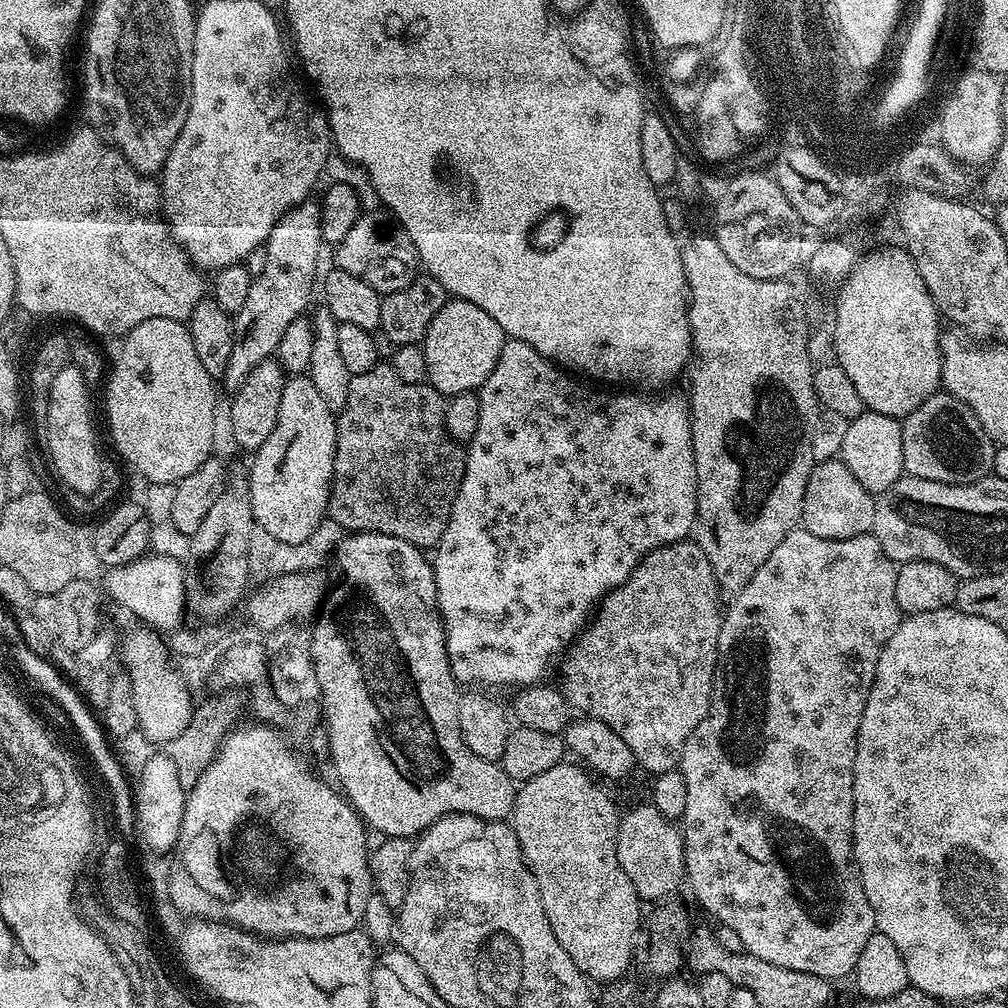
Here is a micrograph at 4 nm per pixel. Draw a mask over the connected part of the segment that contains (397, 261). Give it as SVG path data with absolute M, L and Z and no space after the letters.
M383 211L361 212L354 226L350 226L350 234L346 234L341 244L335 245L334 252L335 267L346 270L346 274L354 274L354 278L370 282L370 286L381 294L402 290L418 275L418 257L412 239L391 215Z

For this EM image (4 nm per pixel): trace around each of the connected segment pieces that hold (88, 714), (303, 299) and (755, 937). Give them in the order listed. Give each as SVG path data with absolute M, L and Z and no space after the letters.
M30 647L28 650L20 648L20 658L24 658L24 662L28 662L28 664L26 664L26 672L28 672L34 680L38 680L38 682L66 708L66 712L70 714L70 718L72 718L72 720L76 722L76 726L80 728L80 732L82 732L86 744L90 746L90 750L92 750L92 754L94 754L94 758L96 758L96 762L98 762L98 768L102 770L102 774L106 776L106 780L108 780L110 786L112 786L112 803L114 804L115 815L117 817L116 823L121 835L127 836L127 834L136 834L138 821L136 819L134 790L127 773L121 764L117 762L115 751L97 715L88 707L88 704L85 703L83 696L75 688L75 685L73 683L71 685L48 661L38 655L33 647Z
M305 202L291 208L270 232L270 238L262 249L264 269L261 270L260 276L258 272L253 279L250 298L246 298L242 310L234 316L234 350L230 350L230 363L226 366L226 374L222 378L222 384L229 390L240 388L242 382L246 382L250 370L254 370L254 366L273 359L278 350L278 342L282 342L286 326L301 319L309 311L312 287L315 284L317 287L318 273L321 271L320 248L324 247L320 206L316 202Z
M803 526L797 527L796 531L786 534L782 542L778 542L778 547L774 549L774 554L758 566L754 578L742 586L742 590L727 601L726 607L722 612L720 621L720 633L718 634L718 650L716 651L716 677L712 683L712 701L710 710L706 710L706 718L698 722L694 734L686 738L686 746L680 755L678 771L686 782L686 810L682 817L682 831L684 833L684 874L687 887L692 887L692 896L716 919L715 923L719 926L730 926L742 938L742 946L745 952L754 954L754 958L762 958L762 962L770 962L774 966L782 966L786 970L798 970L802 974L814 974L818 978L829 982L837 982L843 978L851 977L858 954L862 954L862 949L866 947L866 942L870 942L872 933L876 931L876 919L874 910L870 906L870 898L866 898L866 890L860 881L860 873L856 870L856 858L852 854L852 831L854 830L854 754L856 753L856 739L858 738L858 726L862 722L862 710L866 710L866 698L870 694L870 686L874 682L874 670L878 666L880 652L884 649L884 644L890 642L890 634L898 630L902 613L896 601L896 569L897 565L884 553L882 546L876 541L876 537L867 534L858 537L842 538L841 540L831 540L830 538L820 538L819 536L807 531Z

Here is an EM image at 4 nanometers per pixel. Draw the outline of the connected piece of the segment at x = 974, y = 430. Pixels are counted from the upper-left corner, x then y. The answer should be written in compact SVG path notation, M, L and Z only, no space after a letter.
M937 390L902 420L902 458L909 476L943 484L973 484L989 475L997 445L974 418L974 410L948 392Z

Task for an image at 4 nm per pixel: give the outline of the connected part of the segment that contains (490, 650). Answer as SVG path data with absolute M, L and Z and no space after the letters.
M508 338L502 346L502 354L498 354L498 366L494 366L490 378L486 378L486 382L478 390L481 409L477 430L467 445L464 477L448 515L446 530L434 549L432 560L432 572L436 576L436 605L440 607L440 618L444 622L444 644L448 648L448 661L457 685L472 684L468 686L479 686L484 690L528 690L539 685L543 681L540 679L551 668L553 671L554 665L577 639L578 633L587 625L600 601L609 592L622 586L641 560L645 560L655 548L676 544L693 535L696 527L696 467L689 401L685 397L683 400L680 396L664 396L668 394L639 396L636 393L639 391L636 390L603 392L600 389L603 387L583 382L588 383L538 354L534 346L526 346L526 342Z

